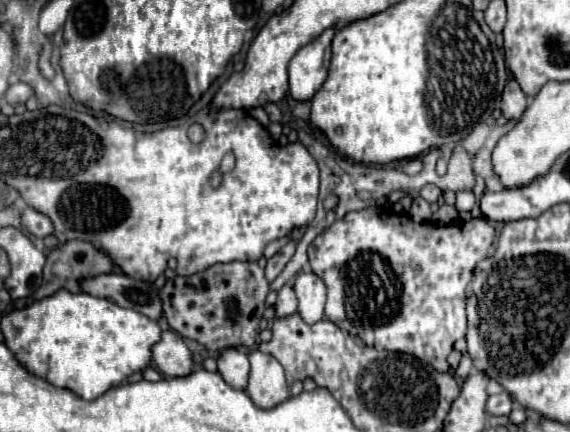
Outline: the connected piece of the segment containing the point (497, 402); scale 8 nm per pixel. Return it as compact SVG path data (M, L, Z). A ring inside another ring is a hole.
M506 391L488 397L486 401L486 413L488 415L508 415L512 411L512 399Z

